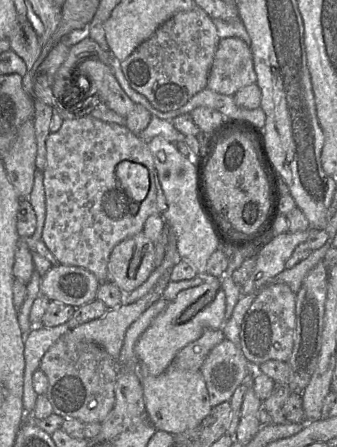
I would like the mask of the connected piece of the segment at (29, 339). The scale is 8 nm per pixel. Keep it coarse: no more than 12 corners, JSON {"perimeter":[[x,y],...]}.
{"perimeter":[[34,326],[24,342],[23,407],[32,414],[33,375],[48,349],[71,328]]}

